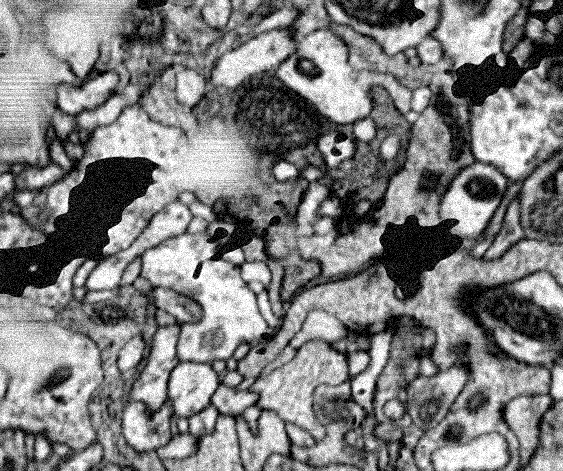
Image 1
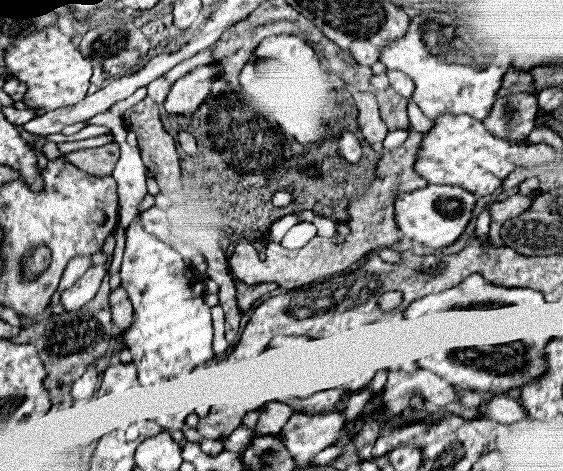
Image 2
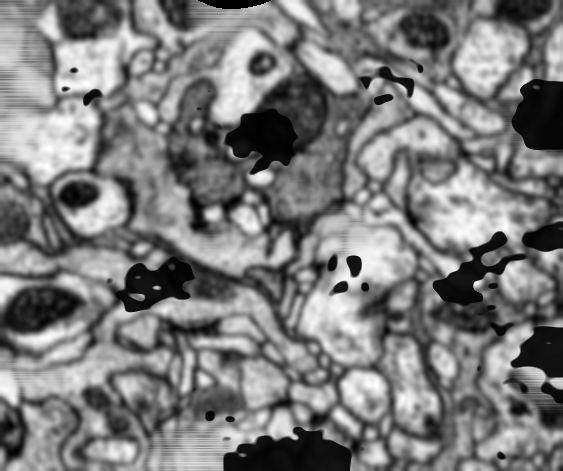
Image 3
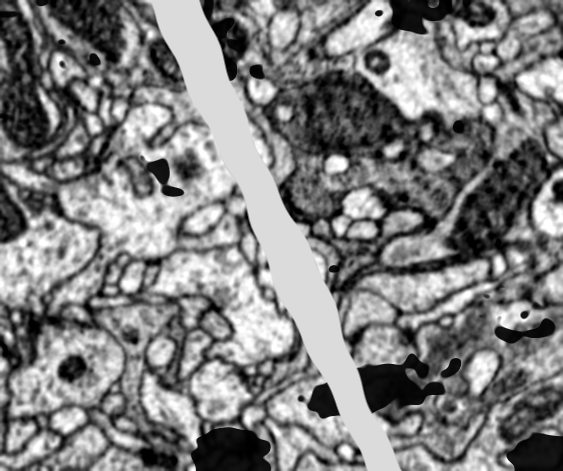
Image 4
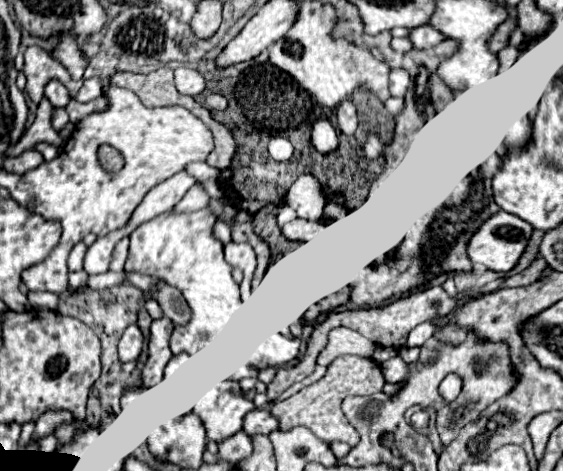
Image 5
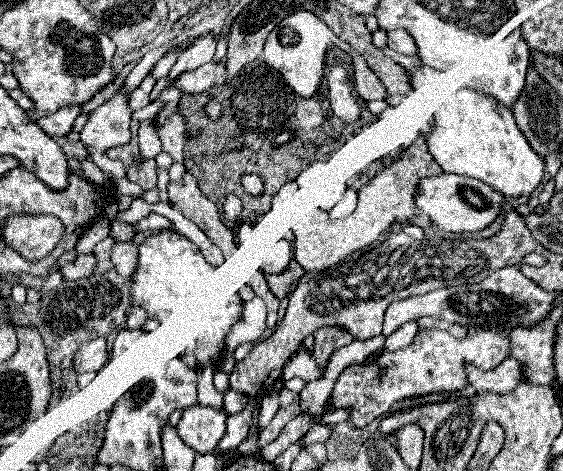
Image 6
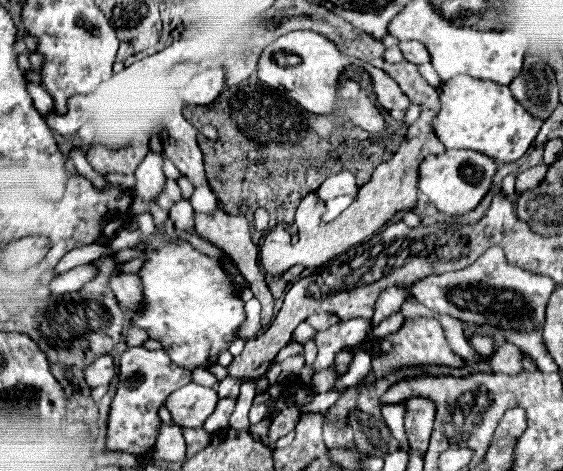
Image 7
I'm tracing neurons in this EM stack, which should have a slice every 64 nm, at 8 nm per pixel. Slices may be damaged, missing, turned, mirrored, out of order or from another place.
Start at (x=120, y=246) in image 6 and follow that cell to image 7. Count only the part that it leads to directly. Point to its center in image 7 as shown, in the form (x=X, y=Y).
(x=127, y=288)

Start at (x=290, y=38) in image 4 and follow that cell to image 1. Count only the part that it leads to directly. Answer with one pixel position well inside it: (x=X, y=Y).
(x=217, y=13)

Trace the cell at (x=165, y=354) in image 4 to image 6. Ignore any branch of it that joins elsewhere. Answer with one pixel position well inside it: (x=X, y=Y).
(x=93, y=357)

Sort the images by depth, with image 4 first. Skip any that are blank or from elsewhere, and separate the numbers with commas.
4, 5, 1, 3, 2, 7, 6

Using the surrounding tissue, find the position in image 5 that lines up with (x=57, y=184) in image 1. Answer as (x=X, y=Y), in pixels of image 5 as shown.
(x=41, y=171)

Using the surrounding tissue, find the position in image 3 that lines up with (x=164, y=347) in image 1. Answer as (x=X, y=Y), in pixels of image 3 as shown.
(x=395, y=350)

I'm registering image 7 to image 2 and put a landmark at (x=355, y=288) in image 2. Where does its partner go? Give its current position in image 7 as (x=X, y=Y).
(x=378, y=260)

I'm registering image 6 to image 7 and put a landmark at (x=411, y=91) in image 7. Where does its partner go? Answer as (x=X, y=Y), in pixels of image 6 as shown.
(x=398, y=85)

